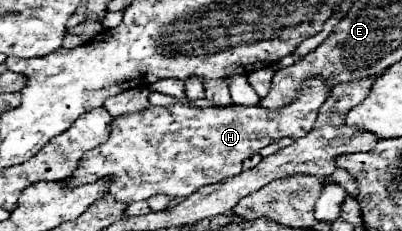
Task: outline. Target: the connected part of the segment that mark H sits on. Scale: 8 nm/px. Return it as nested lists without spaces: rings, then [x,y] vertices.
[[[309,78],[305,80],[299,98],[279,110],[265,110],[263,106],[227,106],[227,108],[199,108],[199,106],[191,106],[187,96],[185,96],[185,88],[181,80],[161,80],[151,84],[153,90],[171,94],[173,98],[177,98],[177,104],[171,106],[149,106],[143,112],[137,114],[123,114],[113,118],[111,122],[111,136],[105,144],[89,150],[89,154],[85,154],[85,158],[81,158],[77,170],[63,180],[63,184],[67,188],[77,188],[89,182],[97,182],[99,178],[107,178],[109,180],[109,192],[125,204],[137,202],[137,200],[147,200],[155,194],[169,194],[175,198],[187,198],[189,194],[193,194],[195,190],[199,190],[201,186],[207,184],[215,184],[221,182],[225,178],[237,176],[243,166],[241,162],[253,154],[259,152],[263,146],[277,142],[281,138],[303,138],[315,124],[317,112],[321,108],[321,104],[329,98],[331,90],[325,86],[323,78]]]

